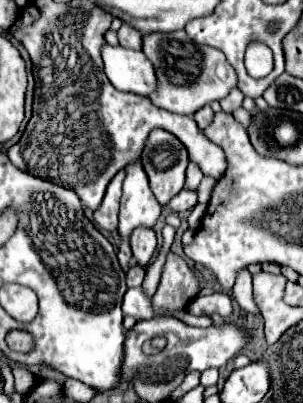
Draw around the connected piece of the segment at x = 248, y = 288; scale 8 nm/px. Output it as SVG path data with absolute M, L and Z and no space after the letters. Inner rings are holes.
M248 268L238 270L238 274L236 274L236 284L234 284L234 288L232 288L232 296L234 296L234 300L240 304L242 310L252 312L252 314L258 314L258 308L256 308L253 299L252 275L248 271Z

